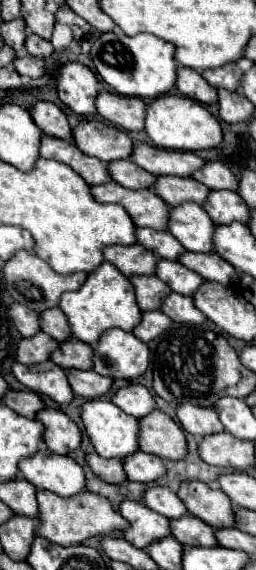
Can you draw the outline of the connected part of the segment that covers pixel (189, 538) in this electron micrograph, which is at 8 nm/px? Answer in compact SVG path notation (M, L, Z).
M185 515L183 519L171 519L171 531L173 531L173 537L183 547L217 547L219 545L215 539L215 529L191 515Z

